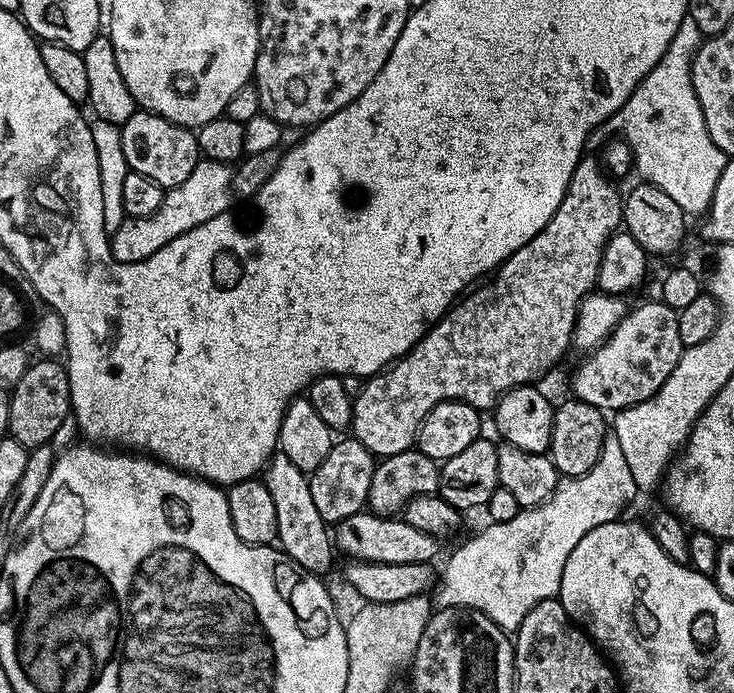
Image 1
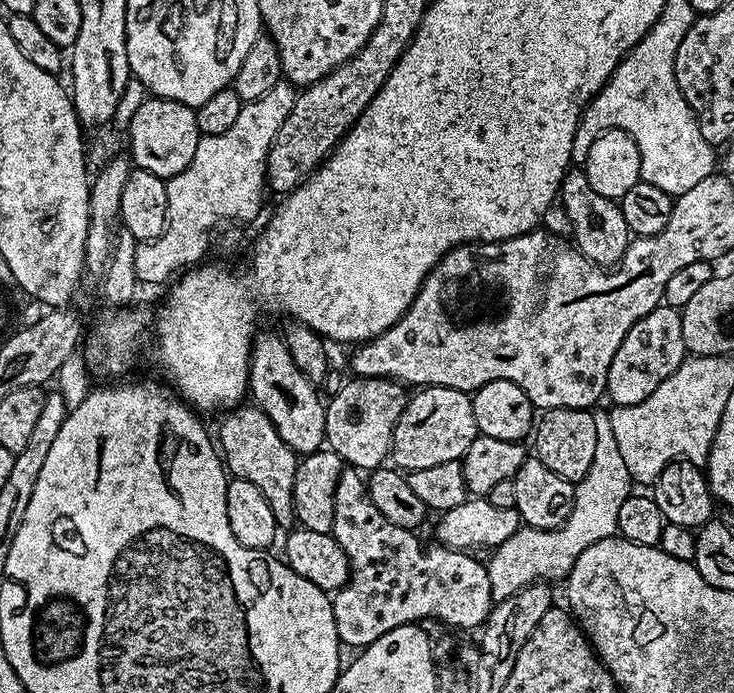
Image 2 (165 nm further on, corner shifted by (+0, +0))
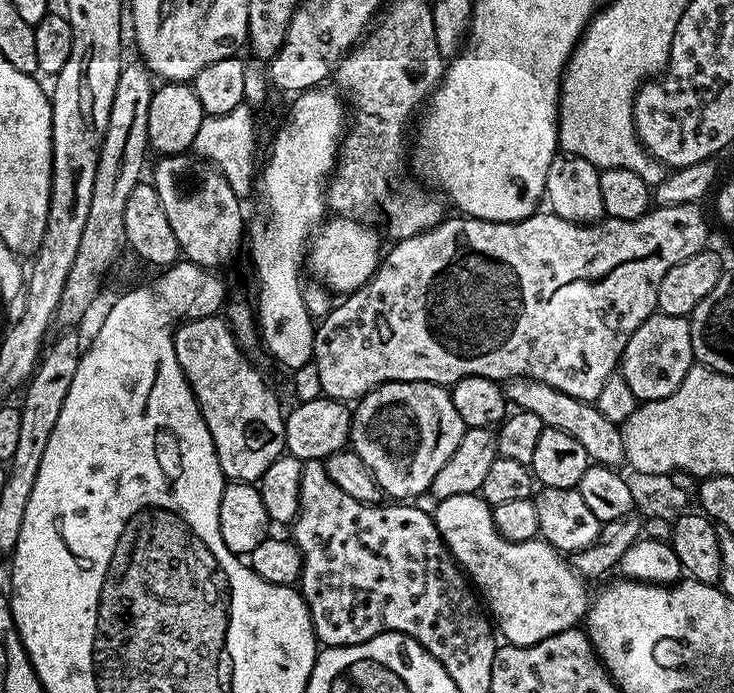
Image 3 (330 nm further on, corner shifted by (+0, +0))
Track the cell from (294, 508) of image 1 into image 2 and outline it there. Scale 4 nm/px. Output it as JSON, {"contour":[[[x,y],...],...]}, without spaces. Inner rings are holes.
{"contour":[[[237,406],[227,413],[228,416],[220,424],[220,440],[218,436],[218,448],[222,453],[222,459],[227,471],[237,480],[249,480],[262,490],[262,495],[266,497],[266,502],[270,502],[270,510],[274,510],[274,518],[277,525],[292,524],[296,519],[296,503],[294,502],[294,474],[298,463],[297,453],[292,451],[282,438],[278,438],[278,430],[274,430],[274,422],[266,418],[266,414],[261,408],[255,406]]]}

